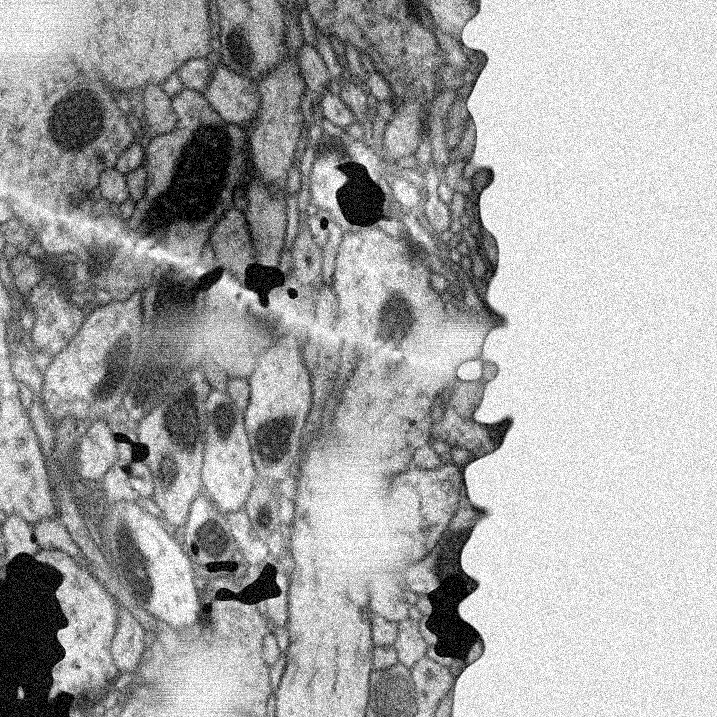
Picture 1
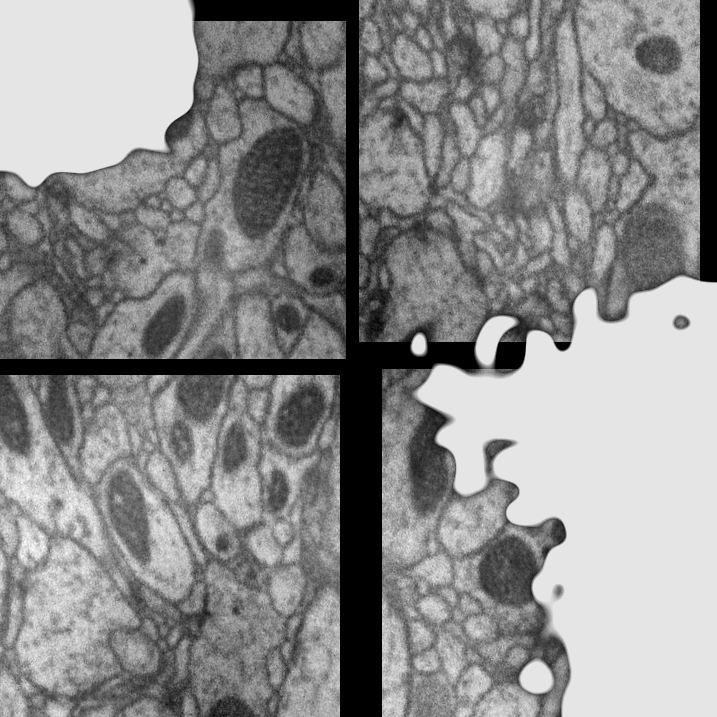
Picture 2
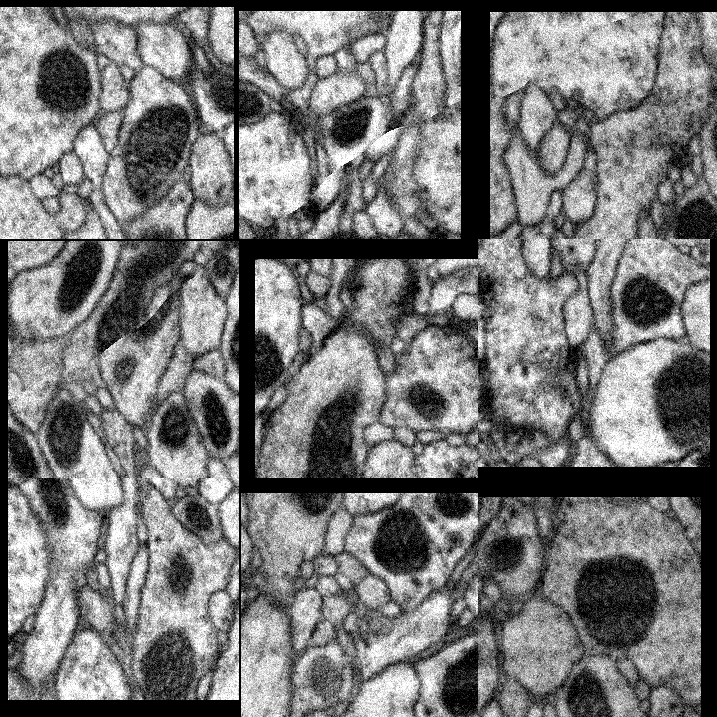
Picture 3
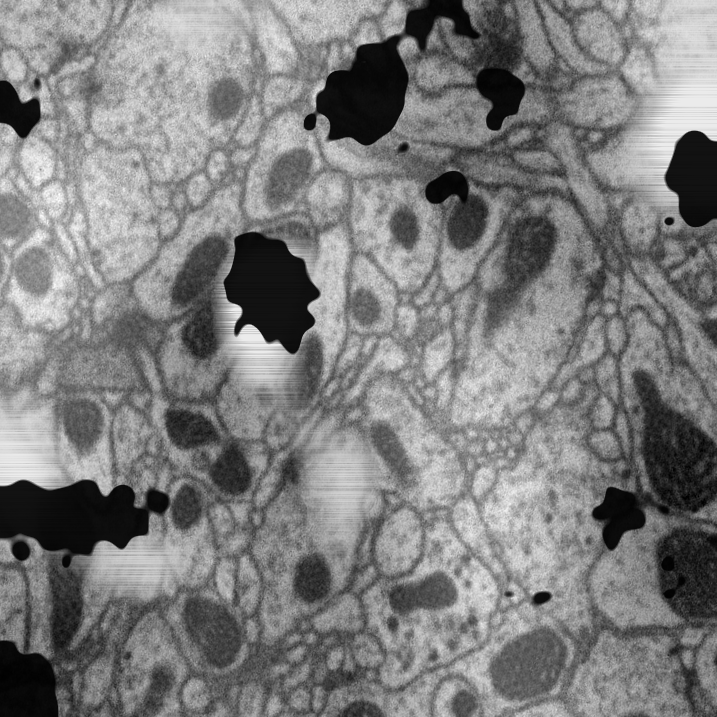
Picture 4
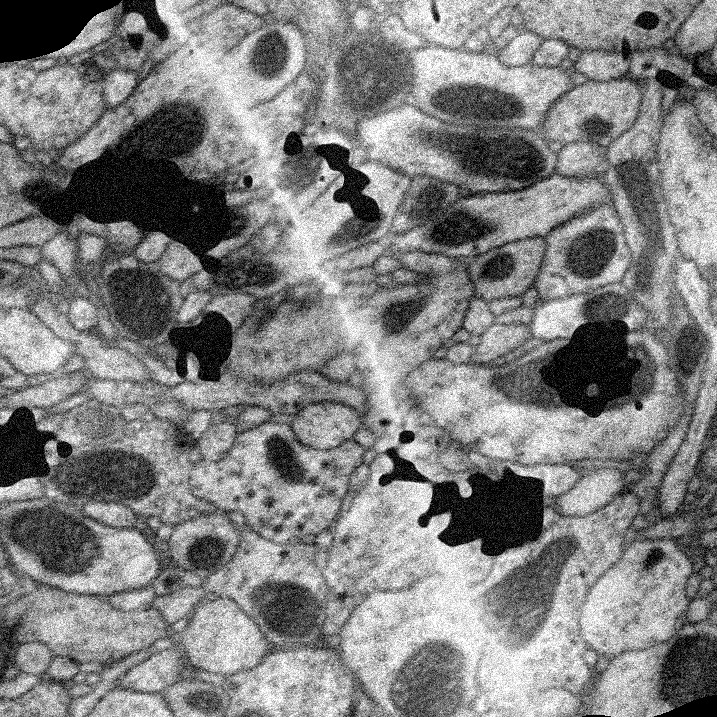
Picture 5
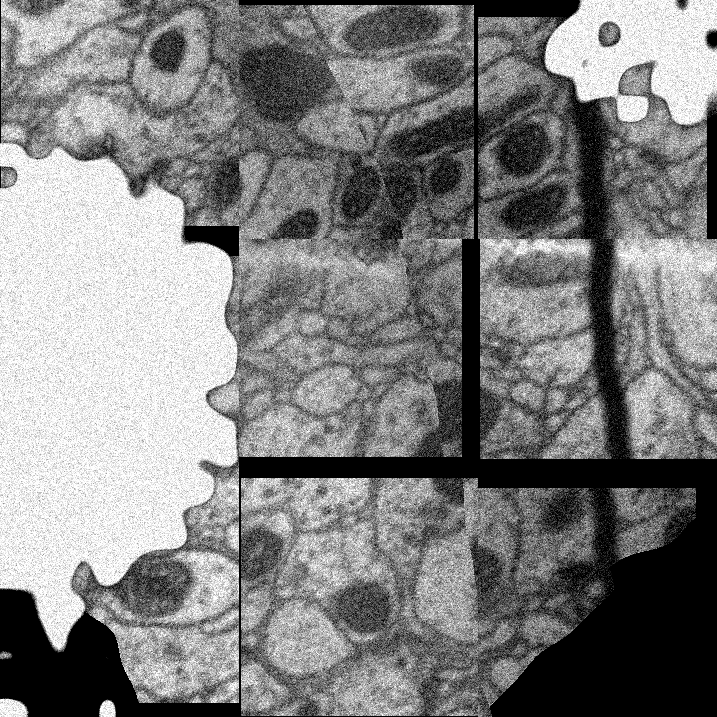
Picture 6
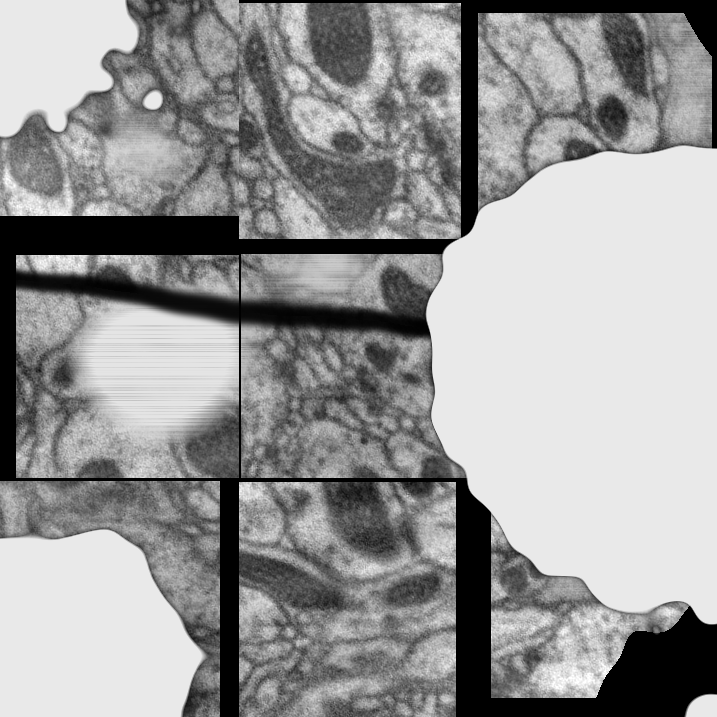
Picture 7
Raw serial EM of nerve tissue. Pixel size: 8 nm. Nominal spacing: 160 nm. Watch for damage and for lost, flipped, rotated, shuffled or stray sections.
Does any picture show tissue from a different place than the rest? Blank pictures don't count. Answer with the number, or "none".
none

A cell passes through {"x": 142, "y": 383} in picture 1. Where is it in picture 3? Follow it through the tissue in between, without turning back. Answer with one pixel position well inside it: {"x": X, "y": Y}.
{"x": 161, "y": 124}

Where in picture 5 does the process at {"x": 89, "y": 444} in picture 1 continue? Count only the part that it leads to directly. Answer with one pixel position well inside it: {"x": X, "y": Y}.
{"x": 220, "y": 29}

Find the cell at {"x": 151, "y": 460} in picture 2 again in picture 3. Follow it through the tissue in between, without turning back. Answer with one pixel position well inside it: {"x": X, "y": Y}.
{"x": 119, "y": 433}

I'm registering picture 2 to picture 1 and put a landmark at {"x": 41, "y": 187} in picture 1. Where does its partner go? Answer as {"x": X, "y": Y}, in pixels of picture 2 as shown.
{"x": 107, "y": 188}

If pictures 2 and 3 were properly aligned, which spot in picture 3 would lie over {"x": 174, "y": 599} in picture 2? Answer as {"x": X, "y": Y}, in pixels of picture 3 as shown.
{"x": 117, "y": 534}

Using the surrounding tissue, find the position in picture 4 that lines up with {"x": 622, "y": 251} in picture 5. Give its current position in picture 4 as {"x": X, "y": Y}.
{"x": 416, "y": 194}

